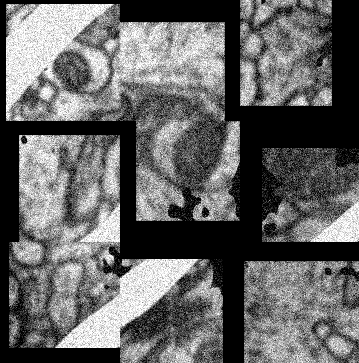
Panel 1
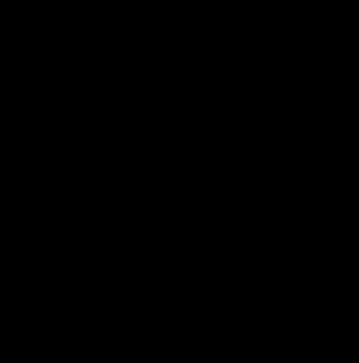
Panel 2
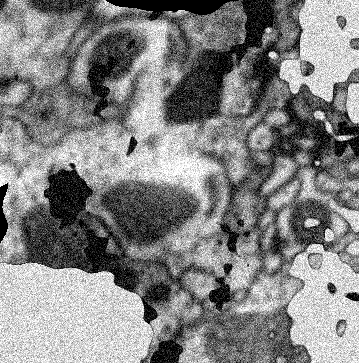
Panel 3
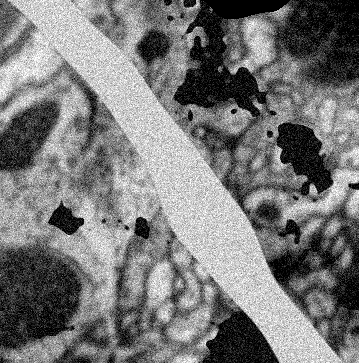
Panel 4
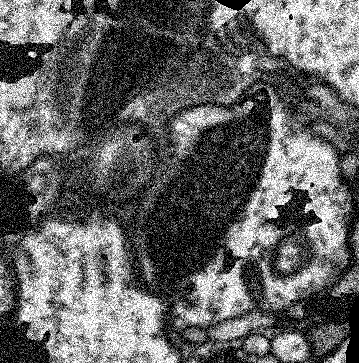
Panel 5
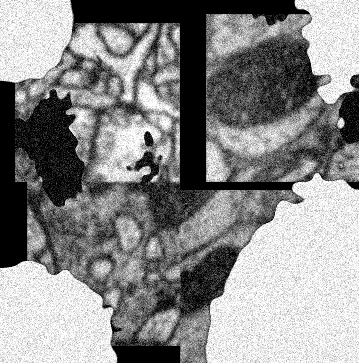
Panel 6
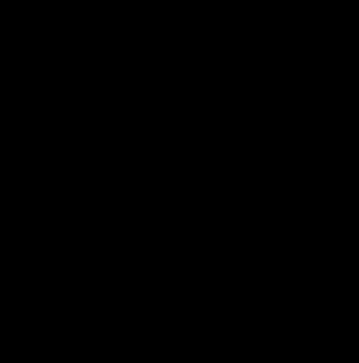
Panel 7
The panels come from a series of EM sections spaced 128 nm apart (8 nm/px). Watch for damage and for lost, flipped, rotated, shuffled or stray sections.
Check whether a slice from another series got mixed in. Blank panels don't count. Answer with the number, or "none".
5

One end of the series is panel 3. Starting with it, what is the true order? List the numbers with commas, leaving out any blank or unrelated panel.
3, 1, 4, 6

